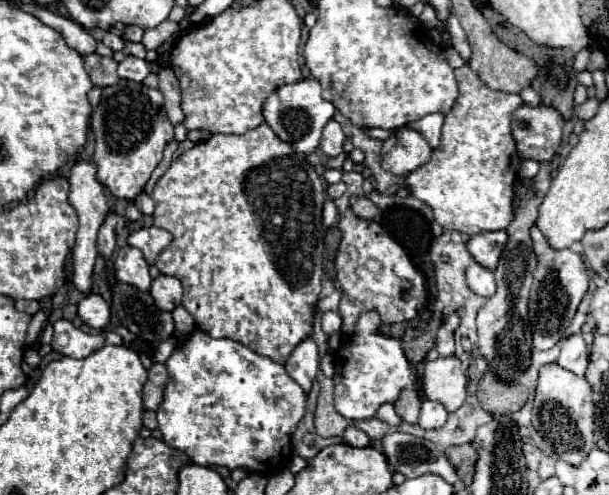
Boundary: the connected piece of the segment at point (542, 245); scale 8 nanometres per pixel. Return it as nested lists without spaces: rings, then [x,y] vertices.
[[[537,226],[531,230],[533,238],[533,250],[537,254],[537,270],[535,280],[531,286],[531,298],[529,298],[529,326],[531,326],[531,342],[535,350],[549,350],[553,348],[569,328],[577,306],[581,298],[587,292],[589,276],[581,254],[569,252],[569,250],[555,250],[549,246],[547,238],[541,234]]]

